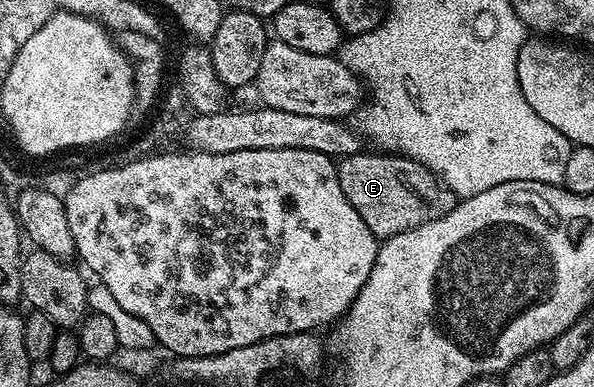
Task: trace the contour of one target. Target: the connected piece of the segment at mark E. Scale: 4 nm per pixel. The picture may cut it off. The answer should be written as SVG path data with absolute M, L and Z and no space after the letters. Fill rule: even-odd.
M392 153L365 154L344 156L336 164L337 181L351 209L355 209L355 213L363 217L363 225L367 225L367 229L371 229L378 240L388 241L419 225L439 221L439 217L447 217L447 213L457 207L458 196L414 159Z

